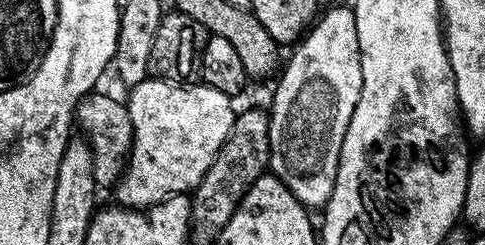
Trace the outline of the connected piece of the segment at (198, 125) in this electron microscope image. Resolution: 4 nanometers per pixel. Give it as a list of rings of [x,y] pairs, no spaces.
[[[148,79],[130,88],[131,98],[126,98],[125,104],[135,136],[129,164],[113,189],[116,199],[119,200],[116,202],[120,206],[137,210],[149,209],[159,201],[172,197],[174,193],[190,194],[201,183],[205,171],[209,171],[221,143],[225,143],[237,112],[236,106],[231,106],[234,105],[232,98],[202,83],[187,84],[191,83]]]

